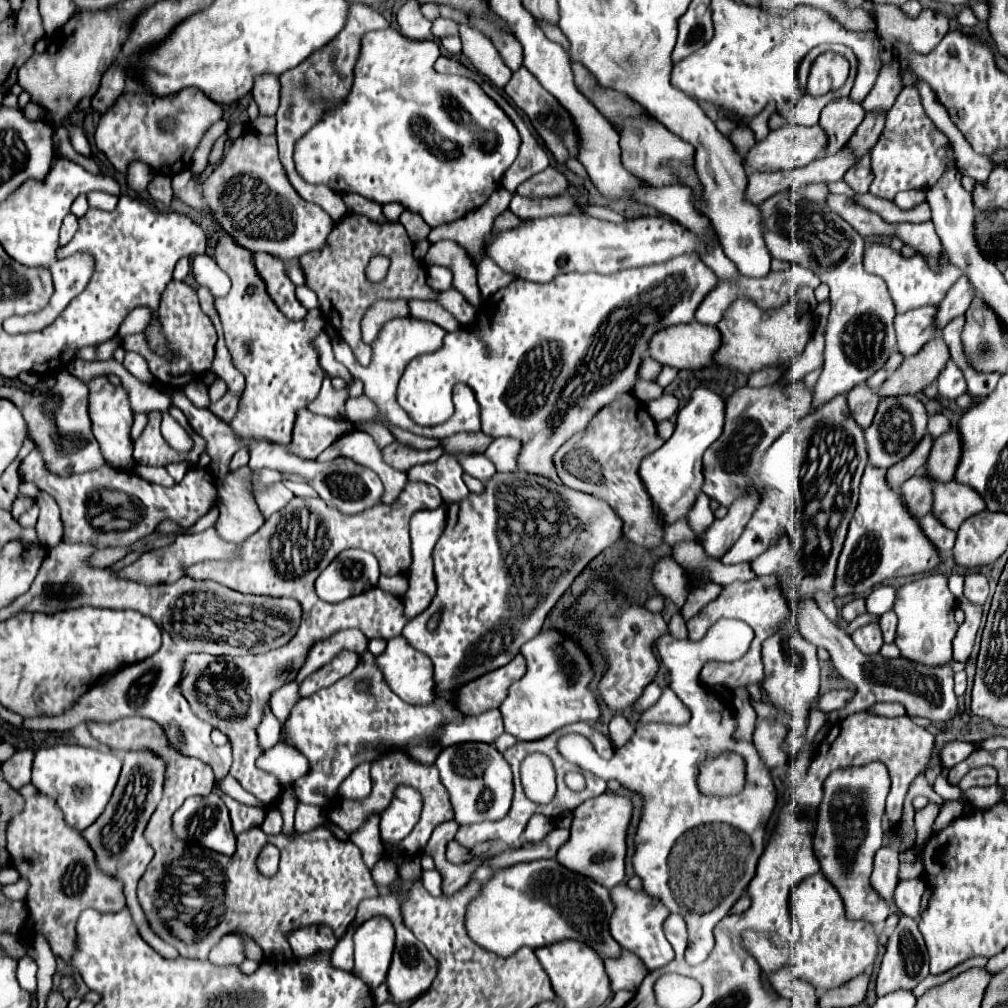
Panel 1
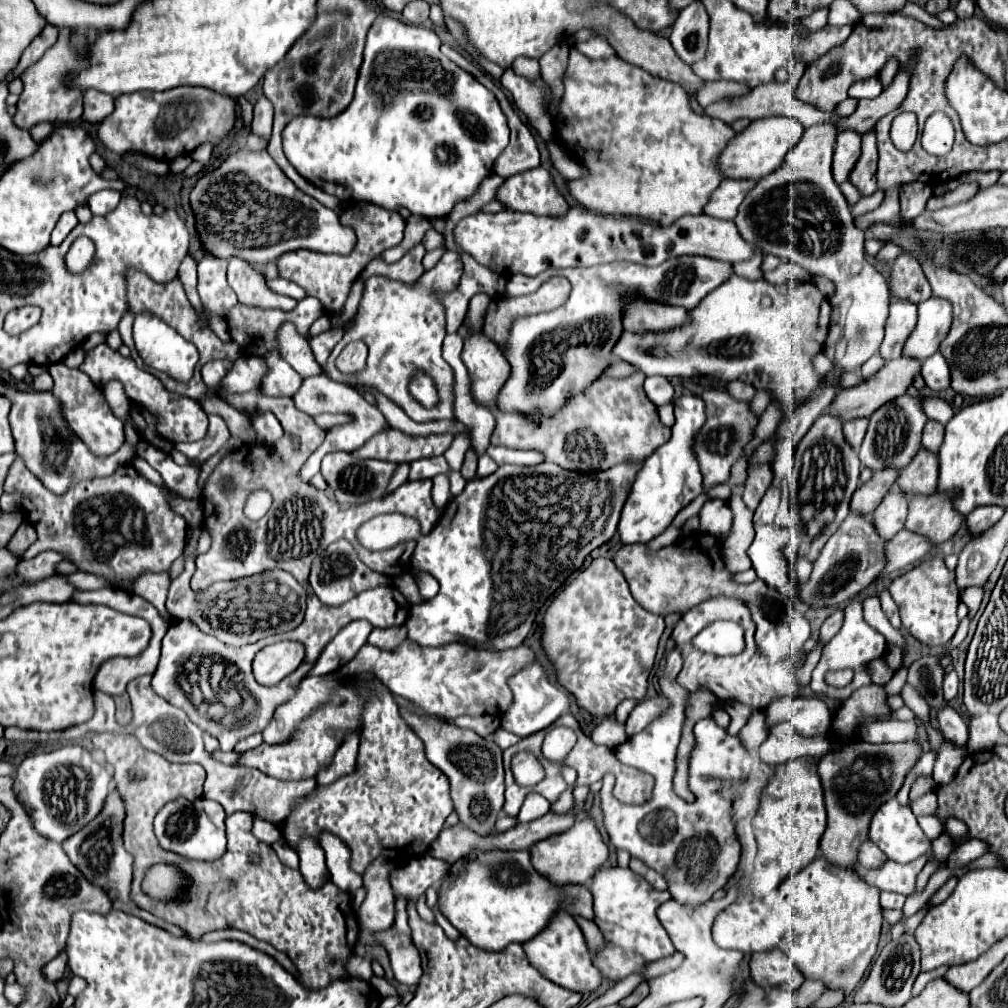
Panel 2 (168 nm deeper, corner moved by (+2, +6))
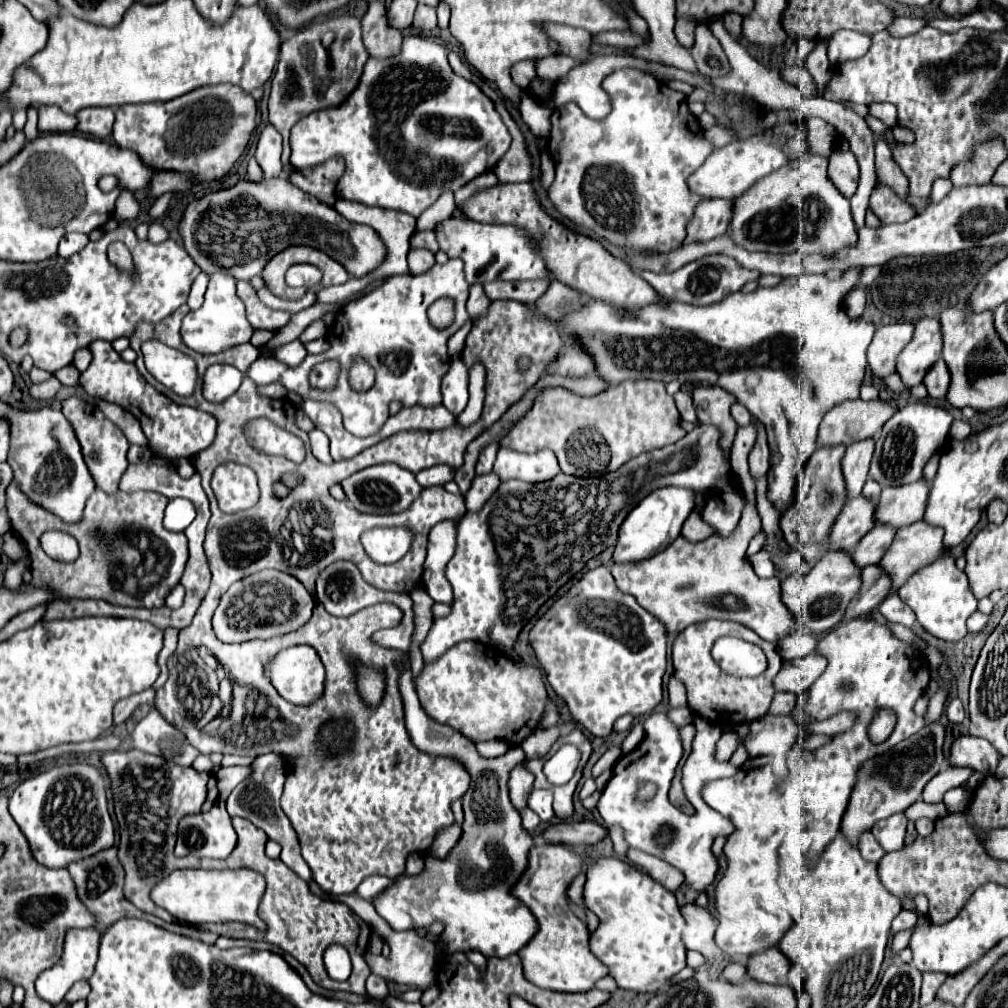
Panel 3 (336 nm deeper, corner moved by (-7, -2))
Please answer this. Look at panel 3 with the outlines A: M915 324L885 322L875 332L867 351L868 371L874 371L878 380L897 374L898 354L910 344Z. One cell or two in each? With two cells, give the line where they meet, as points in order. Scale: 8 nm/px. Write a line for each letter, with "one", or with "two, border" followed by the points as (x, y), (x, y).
A: one

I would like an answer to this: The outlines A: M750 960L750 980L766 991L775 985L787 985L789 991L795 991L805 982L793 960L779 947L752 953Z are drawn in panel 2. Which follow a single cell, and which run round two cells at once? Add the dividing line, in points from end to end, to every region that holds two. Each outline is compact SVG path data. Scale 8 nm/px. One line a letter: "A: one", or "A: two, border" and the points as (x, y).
A: one

